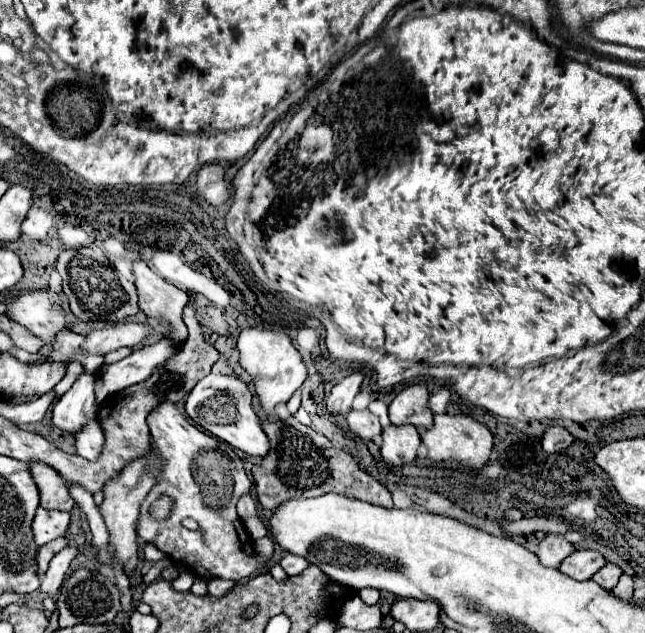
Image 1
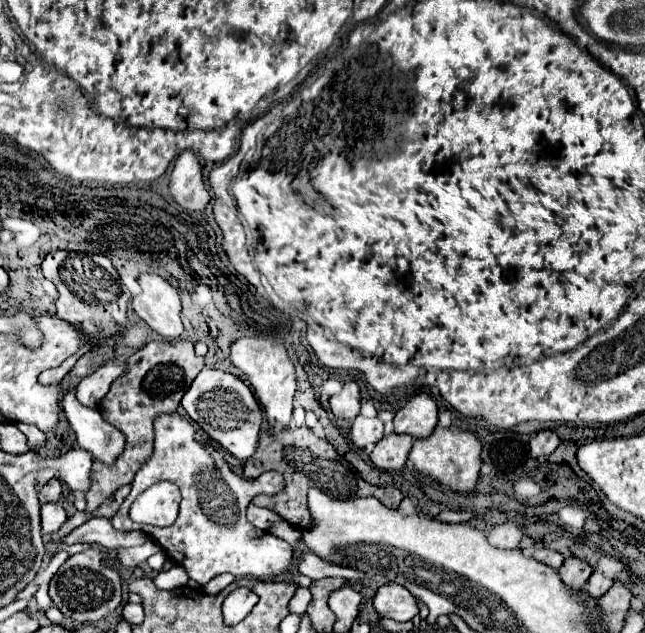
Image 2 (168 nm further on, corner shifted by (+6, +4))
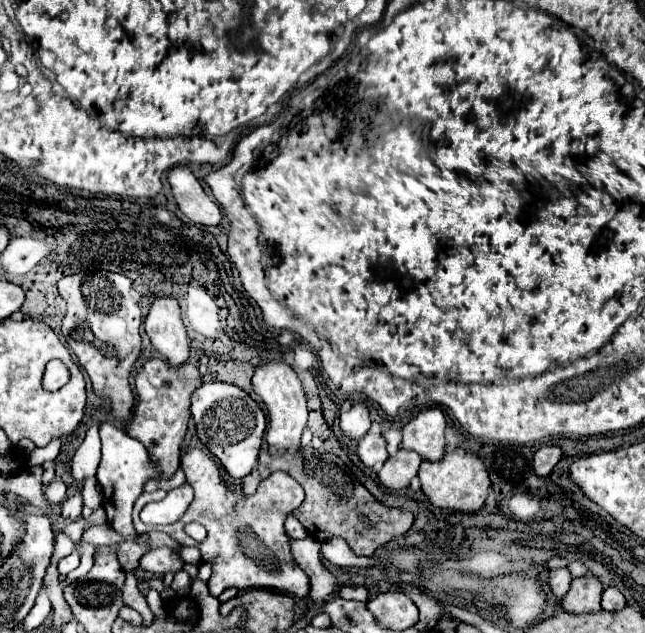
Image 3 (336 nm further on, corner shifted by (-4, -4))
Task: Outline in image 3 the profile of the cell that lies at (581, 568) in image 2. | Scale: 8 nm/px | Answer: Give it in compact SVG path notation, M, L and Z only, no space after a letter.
M584 575L572 581L566 599L562 599L562 609L574 615L582 613L598 613L600 611L600 597L602 597L602 583L594 575Z

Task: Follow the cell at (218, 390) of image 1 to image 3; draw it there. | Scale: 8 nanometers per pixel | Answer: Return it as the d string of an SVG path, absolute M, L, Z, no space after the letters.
M202 383L192 393L192 405L190 413L196 423L198 439L210 449L210 453L222 463L226 473L234 479L246 477L256 461L258 461L258 449L262 445L264 429L266 429L266 417L258 403L230 383Z

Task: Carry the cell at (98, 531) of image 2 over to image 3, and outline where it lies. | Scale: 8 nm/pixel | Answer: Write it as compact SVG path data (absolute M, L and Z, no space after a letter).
M160 547L160 549L150 549L146 553L146 557L142 557L140 561L140 567L148 573L156 573L156 575L162 575L166 571L180 571L184 567L184 561L180 559L178 553L166 549L166 547Z

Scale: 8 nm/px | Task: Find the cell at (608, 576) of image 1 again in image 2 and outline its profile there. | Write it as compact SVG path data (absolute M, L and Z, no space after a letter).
M596 569L596 571L592 573L592 577L588 579L588 593L590 593L590 597L598 599L598 597L604 595L604 591L608 591L610 585L612 585L612 579L604 577L604 575Z

